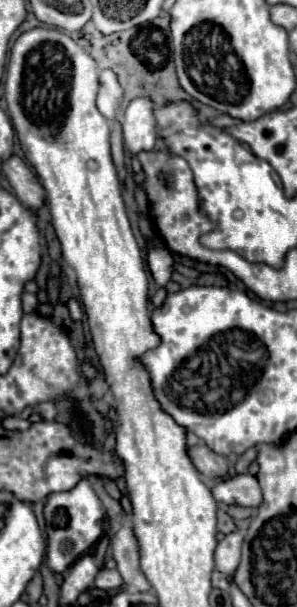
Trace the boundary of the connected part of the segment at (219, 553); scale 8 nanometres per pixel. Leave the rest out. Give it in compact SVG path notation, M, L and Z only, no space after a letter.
M238 531L226 535L216 545L216 551L214 551L214 565L216 565L216 569L230 577L236 571L238 563L240 563L240 549L242 549L242 535Z

